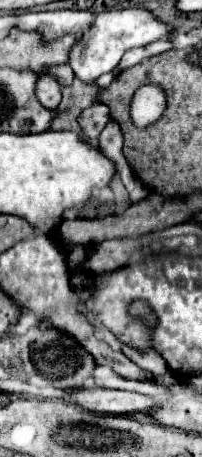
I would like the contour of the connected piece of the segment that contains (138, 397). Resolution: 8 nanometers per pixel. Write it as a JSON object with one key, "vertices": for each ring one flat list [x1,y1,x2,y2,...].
{"vertices":[[84,386,82,390,66,390,76,404,90,412,106,412,106,414,136,414,150,410,154,402,148,396,138,392,124,392,124,390,106,390,106,388,90,388]]}

